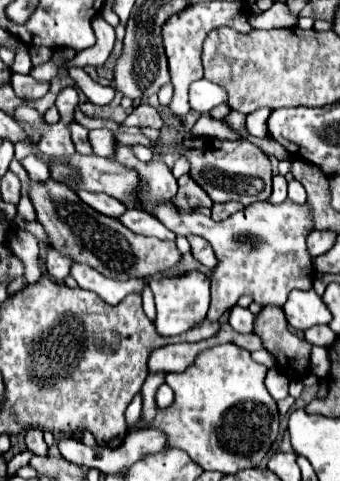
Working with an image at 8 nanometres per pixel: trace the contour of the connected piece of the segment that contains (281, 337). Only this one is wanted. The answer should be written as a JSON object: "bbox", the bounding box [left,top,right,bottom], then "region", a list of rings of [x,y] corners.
{"bbox":[254,305,312,379],"region":[[[266,305],[256,315],[254,333],[262,337],[266,349],[276,357],[280,371],[284,371],[292,379],[308,373],[308,355],[312,345],[308,341],[302,341],[288,329],[288,323],[284,323],[282,307]]]}

